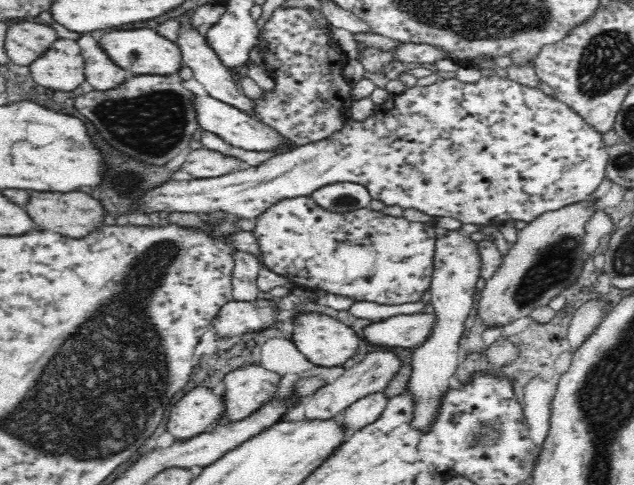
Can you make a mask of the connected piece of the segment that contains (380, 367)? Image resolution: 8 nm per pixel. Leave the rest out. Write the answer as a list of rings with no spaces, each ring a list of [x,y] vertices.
[[[380,348],[378,352],[368,352],[360,364],[356,364],[350,370],[346,370],[336,382],[326,384],[320,390],[316,390],[314,394],[308,394],[308,396],[300,398],[300,402],[304,404],[306,420],[310,420],[310,418],[314,418],[314,420],[340,418],[348,406],[352,406],[354,402],[362,400],[364,396],[374,394],[374,392],[384,392],[384,388],[400,372],[402,364],[404,364],[402,356],[396,352],[396,348]]]

